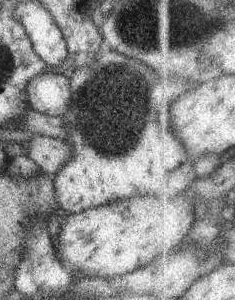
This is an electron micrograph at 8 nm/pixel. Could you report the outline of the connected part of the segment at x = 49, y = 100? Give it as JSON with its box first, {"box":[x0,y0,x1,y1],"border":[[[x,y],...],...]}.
{"box":[27,73,71,117],"border":[[[43,73],[28,82],[27,106],[31,110],[52,116],[64,117],[69,110],[71,89],[66,76]]]}

